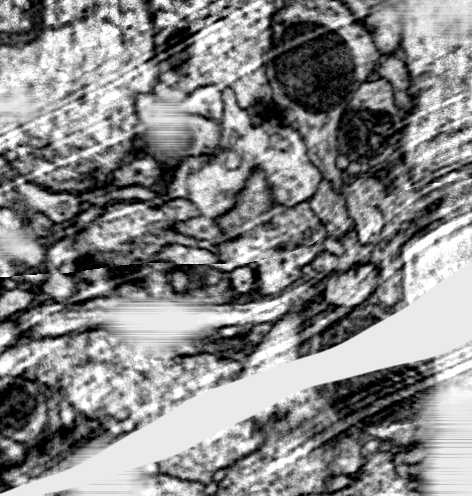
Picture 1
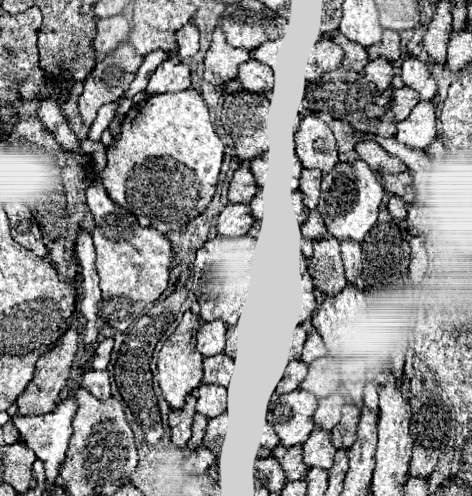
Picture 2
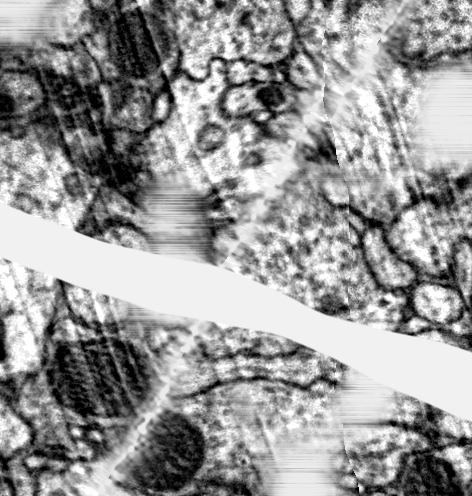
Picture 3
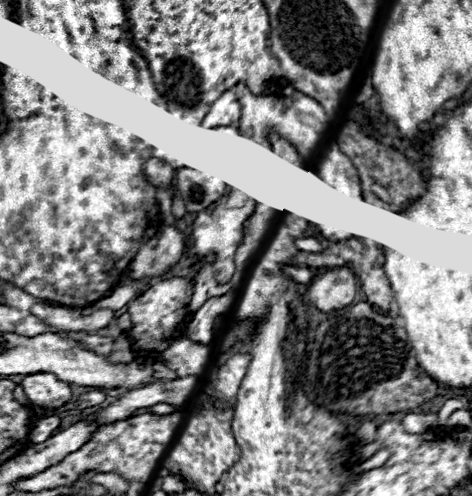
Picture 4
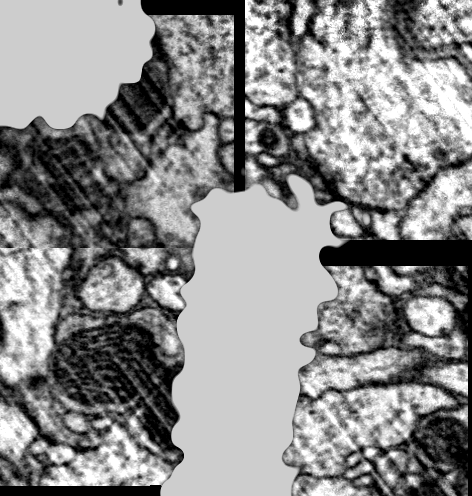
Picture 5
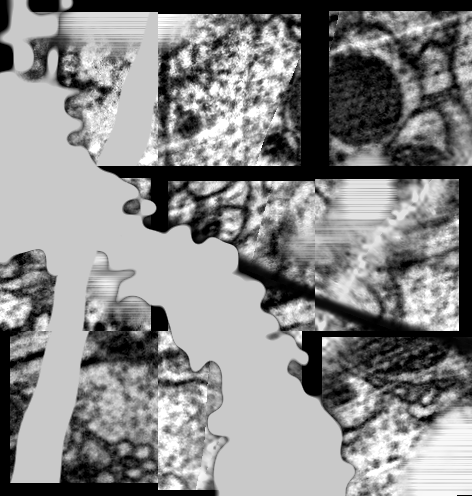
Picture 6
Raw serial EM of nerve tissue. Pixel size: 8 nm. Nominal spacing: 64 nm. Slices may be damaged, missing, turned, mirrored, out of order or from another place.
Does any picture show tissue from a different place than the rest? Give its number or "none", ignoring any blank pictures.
2

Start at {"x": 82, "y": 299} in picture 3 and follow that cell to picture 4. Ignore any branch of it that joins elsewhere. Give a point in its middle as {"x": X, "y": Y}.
{"x": 331, "y": 290}

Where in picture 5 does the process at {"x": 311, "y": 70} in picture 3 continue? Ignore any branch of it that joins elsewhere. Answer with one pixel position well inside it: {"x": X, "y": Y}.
{"x": 299, "y": 117}

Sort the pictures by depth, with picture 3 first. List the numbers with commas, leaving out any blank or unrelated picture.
3, 5, 6, 1, 4

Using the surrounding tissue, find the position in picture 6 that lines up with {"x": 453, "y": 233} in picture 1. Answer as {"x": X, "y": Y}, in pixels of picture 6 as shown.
{"x": 453, "y": 277}

